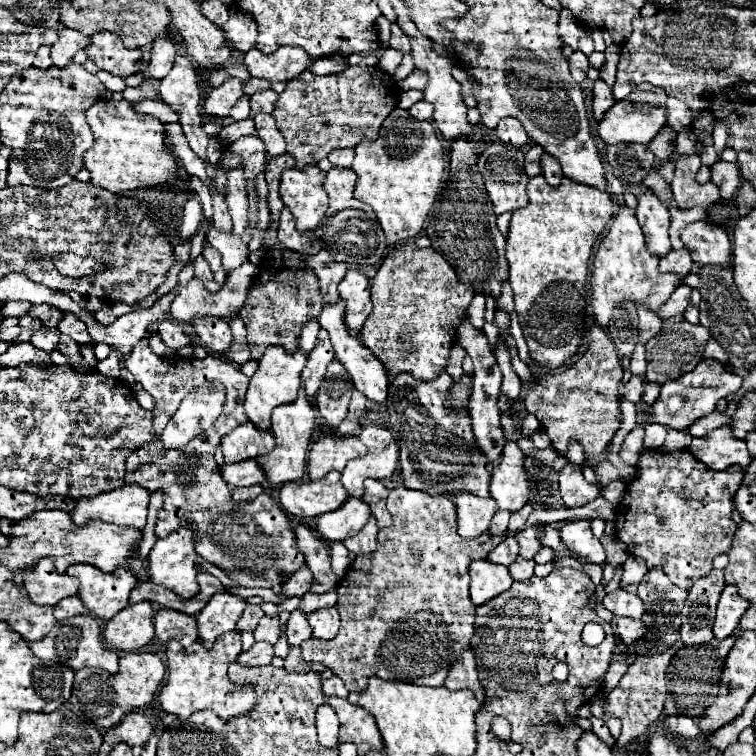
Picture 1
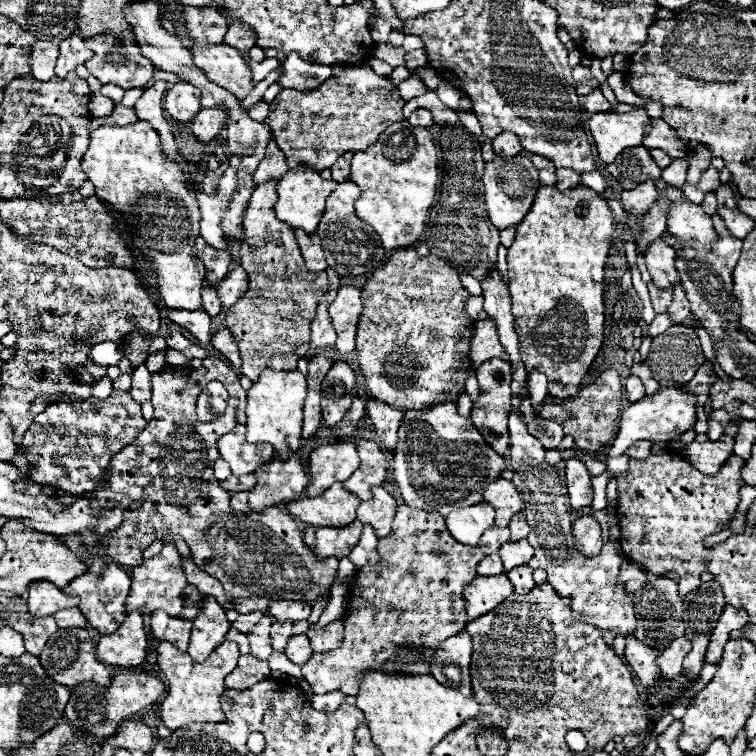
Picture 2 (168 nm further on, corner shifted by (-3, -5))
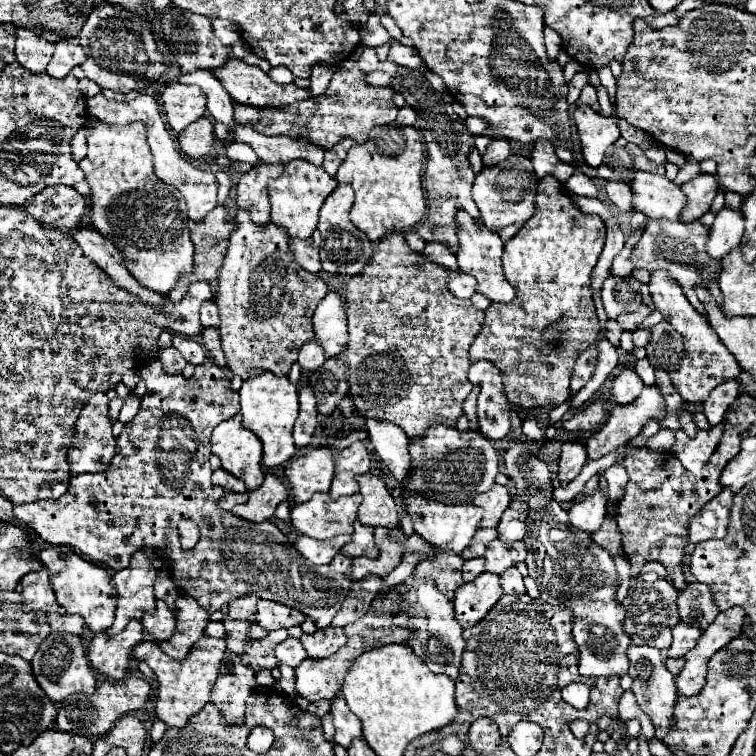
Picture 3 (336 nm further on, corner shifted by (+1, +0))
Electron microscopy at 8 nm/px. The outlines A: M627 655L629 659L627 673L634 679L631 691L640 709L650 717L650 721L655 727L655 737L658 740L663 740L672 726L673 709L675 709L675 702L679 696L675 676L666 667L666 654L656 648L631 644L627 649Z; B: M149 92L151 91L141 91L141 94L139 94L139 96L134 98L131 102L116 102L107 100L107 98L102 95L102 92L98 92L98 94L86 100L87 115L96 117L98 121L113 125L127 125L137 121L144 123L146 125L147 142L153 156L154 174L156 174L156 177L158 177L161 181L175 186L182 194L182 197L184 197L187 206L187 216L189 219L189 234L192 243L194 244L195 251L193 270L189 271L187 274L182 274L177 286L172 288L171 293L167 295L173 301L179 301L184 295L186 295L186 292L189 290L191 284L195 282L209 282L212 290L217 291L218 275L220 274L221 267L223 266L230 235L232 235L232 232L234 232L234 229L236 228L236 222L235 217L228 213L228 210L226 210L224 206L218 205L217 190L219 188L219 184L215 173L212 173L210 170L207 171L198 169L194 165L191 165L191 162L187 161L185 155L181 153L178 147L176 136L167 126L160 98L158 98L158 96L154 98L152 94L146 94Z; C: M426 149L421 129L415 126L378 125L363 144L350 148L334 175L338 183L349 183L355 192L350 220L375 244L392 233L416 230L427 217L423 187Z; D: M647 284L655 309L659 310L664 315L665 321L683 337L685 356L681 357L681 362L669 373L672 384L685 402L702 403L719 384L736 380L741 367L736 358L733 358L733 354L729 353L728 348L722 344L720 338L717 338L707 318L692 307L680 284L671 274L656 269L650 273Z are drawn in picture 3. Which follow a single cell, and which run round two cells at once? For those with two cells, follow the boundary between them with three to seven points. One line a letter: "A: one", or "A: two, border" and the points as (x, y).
A: one
B: two, border (217, 205), (198, 222), (189, 221)
C: one
D: one

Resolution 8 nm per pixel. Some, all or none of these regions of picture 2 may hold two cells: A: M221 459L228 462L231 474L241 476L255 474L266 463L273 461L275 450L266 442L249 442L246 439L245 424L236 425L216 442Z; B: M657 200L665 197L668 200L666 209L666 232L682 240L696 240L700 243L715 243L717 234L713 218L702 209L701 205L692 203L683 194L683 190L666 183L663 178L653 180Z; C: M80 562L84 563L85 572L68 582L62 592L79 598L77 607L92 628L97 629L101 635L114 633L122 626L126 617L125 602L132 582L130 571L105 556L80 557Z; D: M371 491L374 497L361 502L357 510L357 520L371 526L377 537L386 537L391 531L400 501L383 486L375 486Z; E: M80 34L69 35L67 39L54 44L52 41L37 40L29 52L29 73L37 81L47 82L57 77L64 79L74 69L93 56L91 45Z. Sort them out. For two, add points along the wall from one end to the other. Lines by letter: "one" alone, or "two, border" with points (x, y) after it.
A: one
B: one
C: one
D: one
E: two, border (59, 44), (54, 66), (55, 75)

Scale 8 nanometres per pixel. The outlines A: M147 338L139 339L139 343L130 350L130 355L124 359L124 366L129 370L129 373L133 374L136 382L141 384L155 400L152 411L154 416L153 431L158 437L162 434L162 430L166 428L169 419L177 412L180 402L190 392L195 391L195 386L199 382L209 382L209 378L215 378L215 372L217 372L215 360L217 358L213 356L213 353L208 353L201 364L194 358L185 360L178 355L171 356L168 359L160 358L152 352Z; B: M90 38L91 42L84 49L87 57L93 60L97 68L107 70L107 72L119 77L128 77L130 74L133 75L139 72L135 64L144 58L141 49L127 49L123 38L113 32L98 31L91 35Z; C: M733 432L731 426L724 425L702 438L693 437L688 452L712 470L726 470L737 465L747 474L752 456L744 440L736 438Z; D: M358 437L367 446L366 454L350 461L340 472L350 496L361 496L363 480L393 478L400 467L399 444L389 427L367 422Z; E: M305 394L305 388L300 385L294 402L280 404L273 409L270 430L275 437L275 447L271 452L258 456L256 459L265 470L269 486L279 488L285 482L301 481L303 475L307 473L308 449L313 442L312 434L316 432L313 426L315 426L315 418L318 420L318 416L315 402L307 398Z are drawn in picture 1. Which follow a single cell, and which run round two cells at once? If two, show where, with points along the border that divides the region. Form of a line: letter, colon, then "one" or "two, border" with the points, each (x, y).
A: one
B: one
C: one
D: one
E: one

